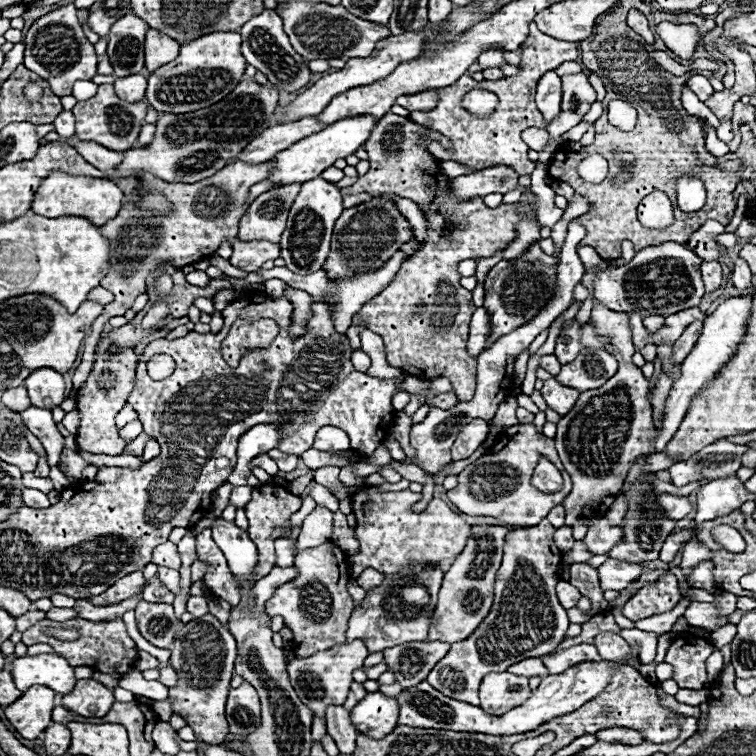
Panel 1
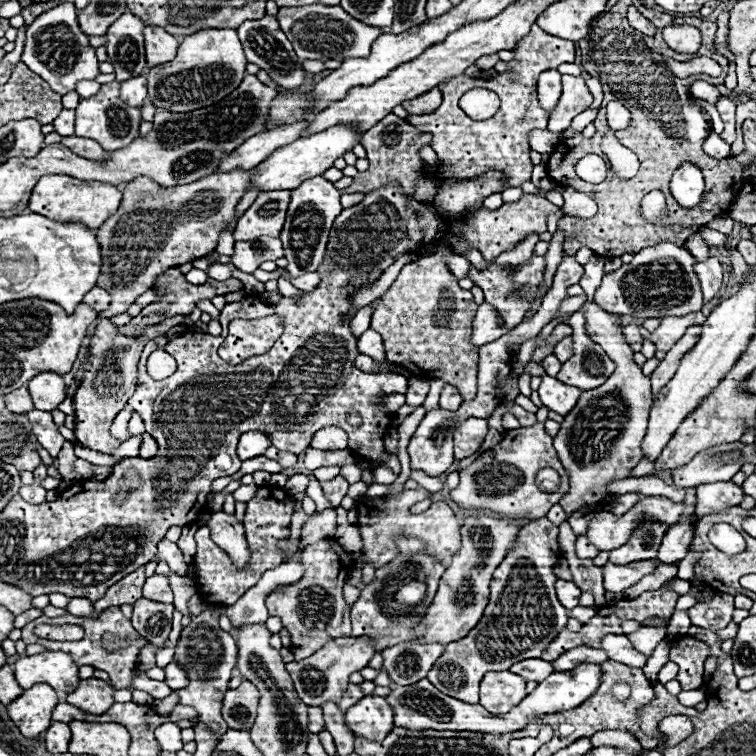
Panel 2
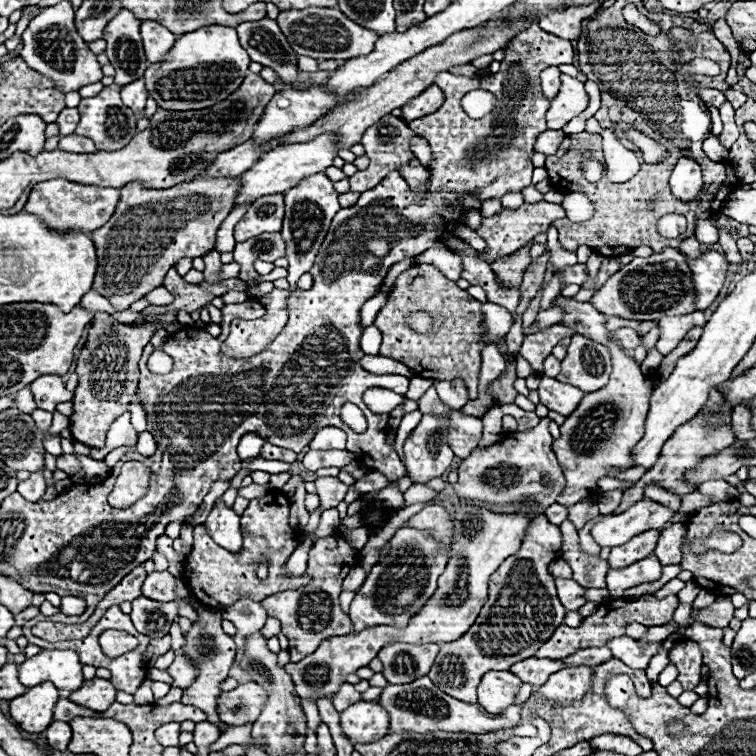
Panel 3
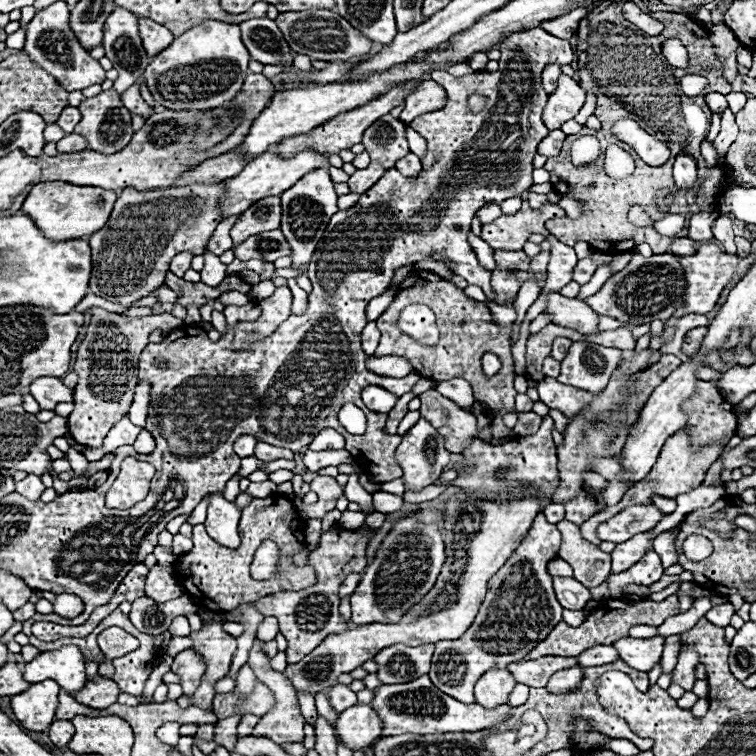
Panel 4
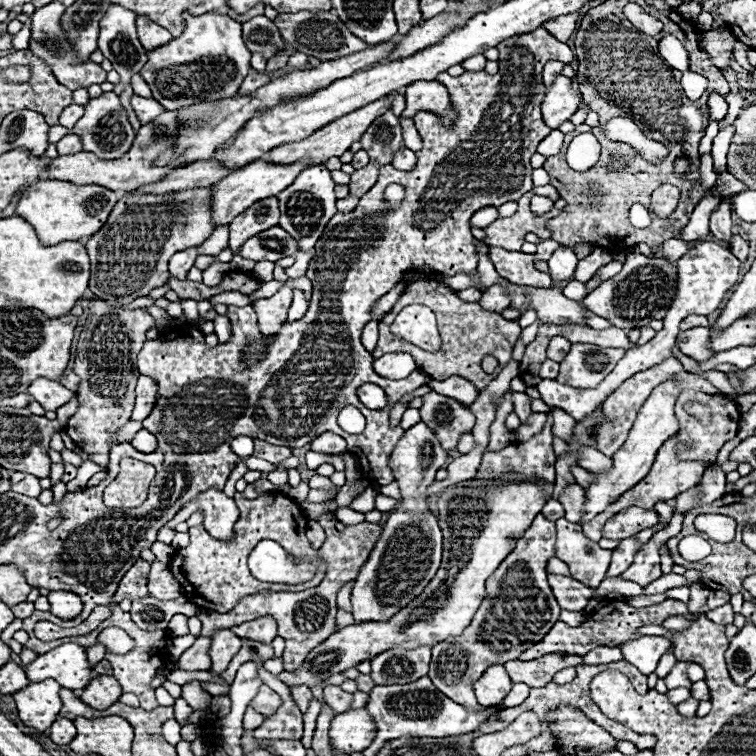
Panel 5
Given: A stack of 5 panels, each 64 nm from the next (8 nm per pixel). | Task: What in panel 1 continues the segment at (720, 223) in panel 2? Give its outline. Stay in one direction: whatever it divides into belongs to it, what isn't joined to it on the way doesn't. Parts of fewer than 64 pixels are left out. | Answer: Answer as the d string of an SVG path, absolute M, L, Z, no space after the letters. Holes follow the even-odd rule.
M706 222L700 230L690 236L686 246L704 261L716 260L722 252L720 246L714 242L716 234L726 232L726 226L720 222Z

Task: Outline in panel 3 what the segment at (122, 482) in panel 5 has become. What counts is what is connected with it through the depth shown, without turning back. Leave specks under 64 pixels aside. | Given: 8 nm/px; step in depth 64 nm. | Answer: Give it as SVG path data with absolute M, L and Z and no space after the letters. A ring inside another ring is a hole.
M128 460L122 466L121 474L108 496L108 503L114 508L128 508L138 498L142 498L150 484L150 470L134 460ZM126 474L126 476L124 476Z

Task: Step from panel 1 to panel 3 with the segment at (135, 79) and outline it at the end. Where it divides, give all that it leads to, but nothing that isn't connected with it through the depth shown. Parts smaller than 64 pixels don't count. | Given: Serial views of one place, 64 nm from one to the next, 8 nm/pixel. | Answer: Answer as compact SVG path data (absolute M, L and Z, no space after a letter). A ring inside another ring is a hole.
M136 80L136 82L130 82L128 86L122 88L122 102L132 108L136 114L142 114L144 110L144 104L146 104L146 88L144 88L144 80Z

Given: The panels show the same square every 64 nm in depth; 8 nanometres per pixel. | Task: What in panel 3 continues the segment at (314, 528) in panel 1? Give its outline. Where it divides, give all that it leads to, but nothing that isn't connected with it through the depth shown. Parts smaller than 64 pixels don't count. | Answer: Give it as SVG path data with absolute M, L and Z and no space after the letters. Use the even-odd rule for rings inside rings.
M331 508L330 510L325 510L320 516L320 524L314 532L316 538L322 538L326 534L335 534L340 526L340 518L337 516L337 509Z

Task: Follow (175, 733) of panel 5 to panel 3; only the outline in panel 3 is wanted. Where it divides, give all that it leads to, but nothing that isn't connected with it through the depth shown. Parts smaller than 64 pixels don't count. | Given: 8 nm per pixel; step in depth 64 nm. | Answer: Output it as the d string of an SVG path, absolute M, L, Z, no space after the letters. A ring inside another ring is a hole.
M170 722L170 724L164 724L156 730L156 738L162 746L180 746L178 742L178 734L180 734L180 724L178 722Z

